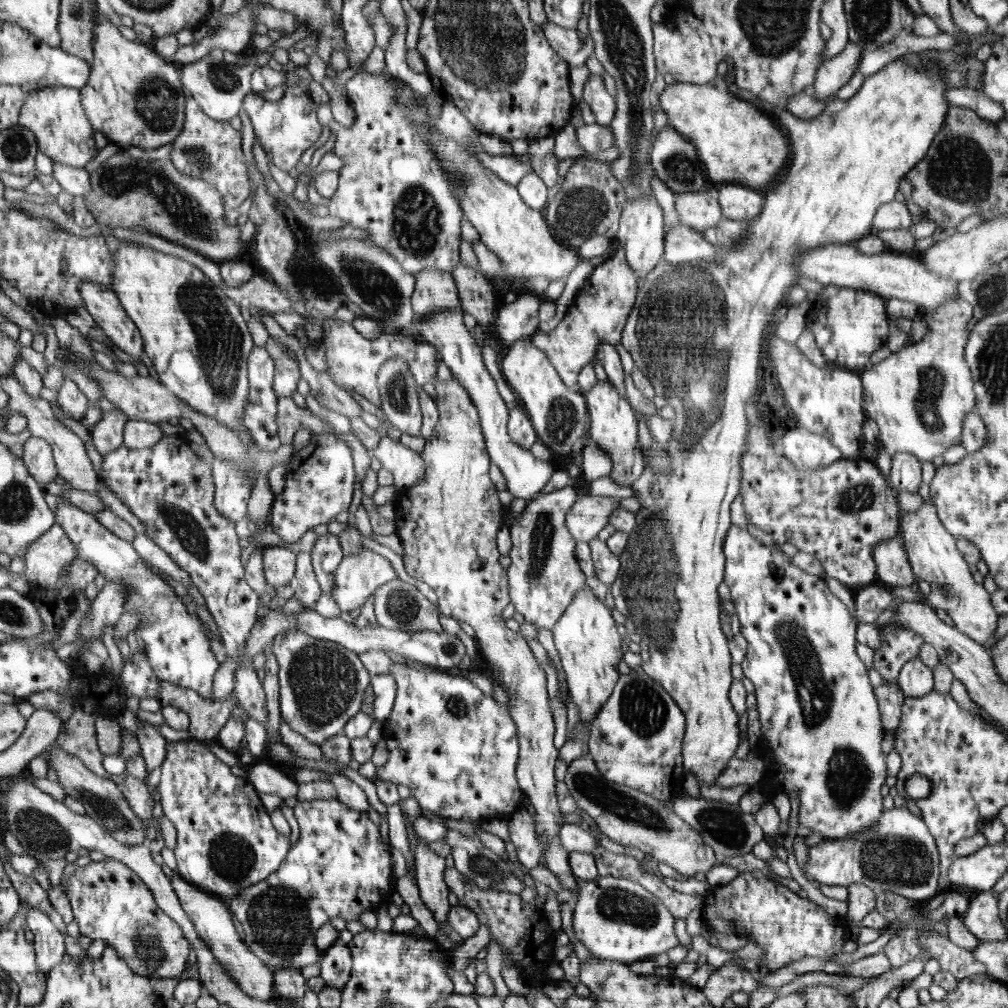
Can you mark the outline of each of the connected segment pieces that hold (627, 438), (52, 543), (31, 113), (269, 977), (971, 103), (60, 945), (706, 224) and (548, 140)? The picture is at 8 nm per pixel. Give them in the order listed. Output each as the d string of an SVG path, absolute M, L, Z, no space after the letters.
M597 380L594 388L583 394L590 415L589 438L612 460L610 480L618 486L633 486L645 470L645 450L642 449L639 421L634 410L608 380Z
M57 523L26 552L27 571L21 576L30 584L53 590L60 581L61 570L78 557L68 534Z
M54 86L35 90L22 106L18 121L19 126L24 126L34 134L42 154L53 162L84 169L86 164L99 154L94 140L96 130L85 114L78 88Z
M177 873L172 875L170 882L176 896L178 896L181 907L186 911L188 918L196 927L200 939L209 946L210 952L216 955L216 959L224 965L226 973L240 985L240 989L246 991L253 999L273 1000L276 996L273 970L270 970L269 965L261 957L258 957L242 940L242 936L238 934L234 926L232 915L228 911L228 903L212 894L198 890Z
M951 88L946 92L946 99L949 105L972 110L978 117L994 124L1005 119L1003 107L992 101L980 89Z
M30 908L26 912L28 930L34 934L33 944L37 950L37 962L46 975L56 966L66 952L64 935L52 923L50 918L38 908Z
M716 190L676 193L675 208L681 224L701 234L708 228L716 227L724 217Z
M546 136L538 140L529 141L530 164L534 172L545 181L550 188L556 186L558 182L558 158L554 153L556 137Z

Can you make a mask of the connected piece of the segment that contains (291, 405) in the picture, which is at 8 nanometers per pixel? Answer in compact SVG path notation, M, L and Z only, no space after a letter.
M278 398L277 409L276 422L280 444L292 444L294 436L302 428L311 429L316 434L330 432L327 423L309 410L298 407L291 398Z

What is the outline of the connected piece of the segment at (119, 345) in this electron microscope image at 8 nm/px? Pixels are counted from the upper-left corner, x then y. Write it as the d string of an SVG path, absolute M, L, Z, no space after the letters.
M98 282L81 284L84 308L97 326L110 338L118 350L128 355L140 356L145 352L144 337L113 289L106 289Z

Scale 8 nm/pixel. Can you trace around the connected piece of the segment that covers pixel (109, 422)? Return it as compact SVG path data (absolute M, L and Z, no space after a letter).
M121 409L103 413L101 422L91 429L93 443L101 456L118 450L124 444L125 424L128 422L129 416Z

